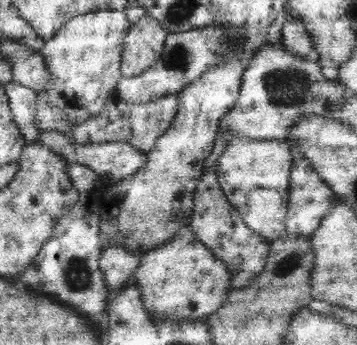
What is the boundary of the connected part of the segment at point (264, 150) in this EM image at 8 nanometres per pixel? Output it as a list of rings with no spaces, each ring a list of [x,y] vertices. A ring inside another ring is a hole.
[[[242,135],[228,143],[213,166],[226,199],[254,233],[274,241],[285,233],[284,218],[289,208],[289,185],[295,153],[285,139],[250,140]]]

